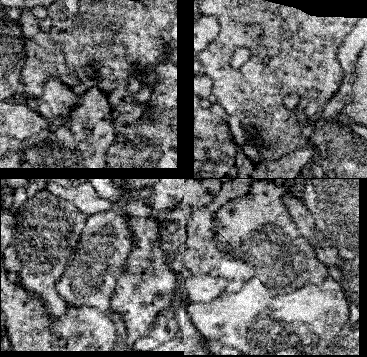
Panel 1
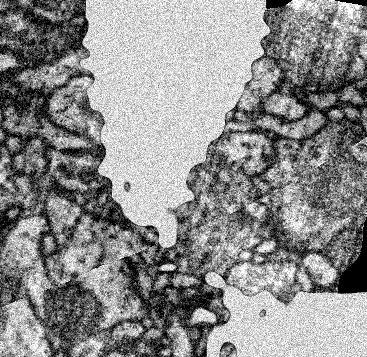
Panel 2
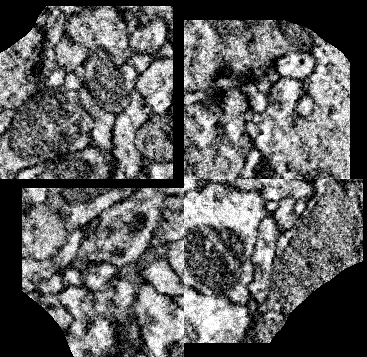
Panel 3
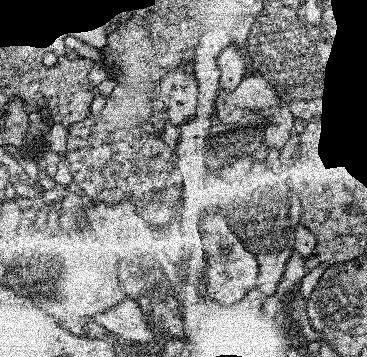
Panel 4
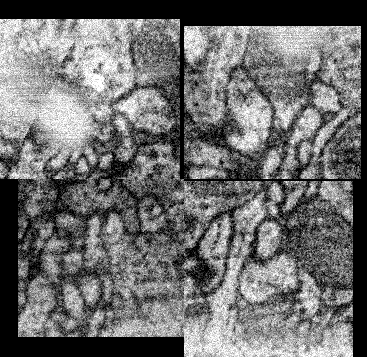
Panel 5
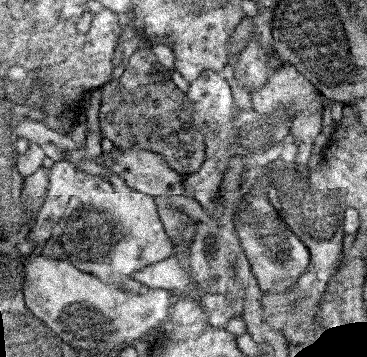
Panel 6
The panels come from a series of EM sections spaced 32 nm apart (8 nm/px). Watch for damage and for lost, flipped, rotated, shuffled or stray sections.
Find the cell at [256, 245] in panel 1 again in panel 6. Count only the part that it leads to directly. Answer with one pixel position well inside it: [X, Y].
[111, 228]

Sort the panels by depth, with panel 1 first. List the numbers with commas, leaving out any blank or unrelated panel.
1, 3, 6, 2, 4, 5

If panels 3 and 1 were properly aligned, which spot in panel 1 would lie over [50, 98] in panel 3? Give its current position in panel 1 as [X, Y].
[28, 211]

